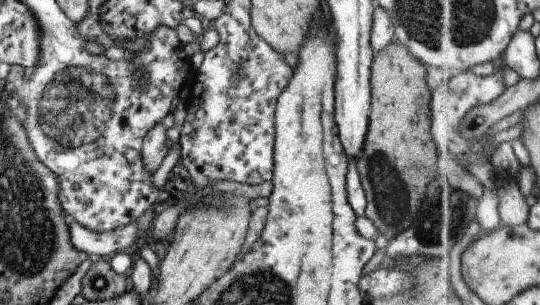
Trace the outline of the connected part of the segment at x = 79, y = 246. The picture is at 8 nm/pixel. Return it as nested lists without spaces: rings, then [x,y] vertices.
[[[64,215],[69,233],[69,243],[73,249],[97,257],[112,257],[117,251],[123,251],[133,245],[137,239],[137,227],[135,223],[125,225],[121,229],[95,232],[87,227],[81,227],[73,217]]]

